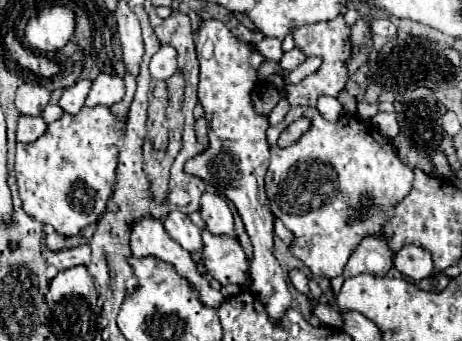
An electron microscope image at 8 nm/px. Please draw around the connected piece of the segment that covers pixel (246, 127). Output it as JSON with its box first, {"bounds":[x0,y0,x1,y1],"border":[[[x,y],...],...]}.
{"bounds":[184,20,290,322],"border":[[[202,20],[196,30],[196,56],[200,62],[200,84],[198,84],[198,100],[204,106],[208,120],[208,138],[210,146],[190,160],[184,170],[188,174],[200,176],[208,184],[212,184],[220,194],[234,202],[240,212],[246,232],[254,244],[254,258],[250,264],[252,292],[266,306],[270,320],[280,322],[284,312],[290,308],[290,292],[286,286],[284,272],[276,258],[272,256],[272,238],[274,238],[274,216],[268,206],[264,176],[268,172],[268,118],[258,116],[252,106],[252,92],[258,82],[258,66],[266,60],[250,44],[238,40],[224,22],[220,20]]]}

